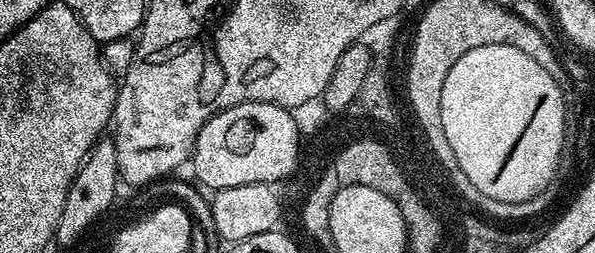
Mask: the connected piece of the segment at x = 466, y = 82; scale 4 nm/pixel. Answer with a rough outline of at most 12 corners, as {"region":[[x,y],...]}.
{"region":[[469,49],[441,89],[466,182],[537,197],[566,129],[557,81],[521,49]]}

